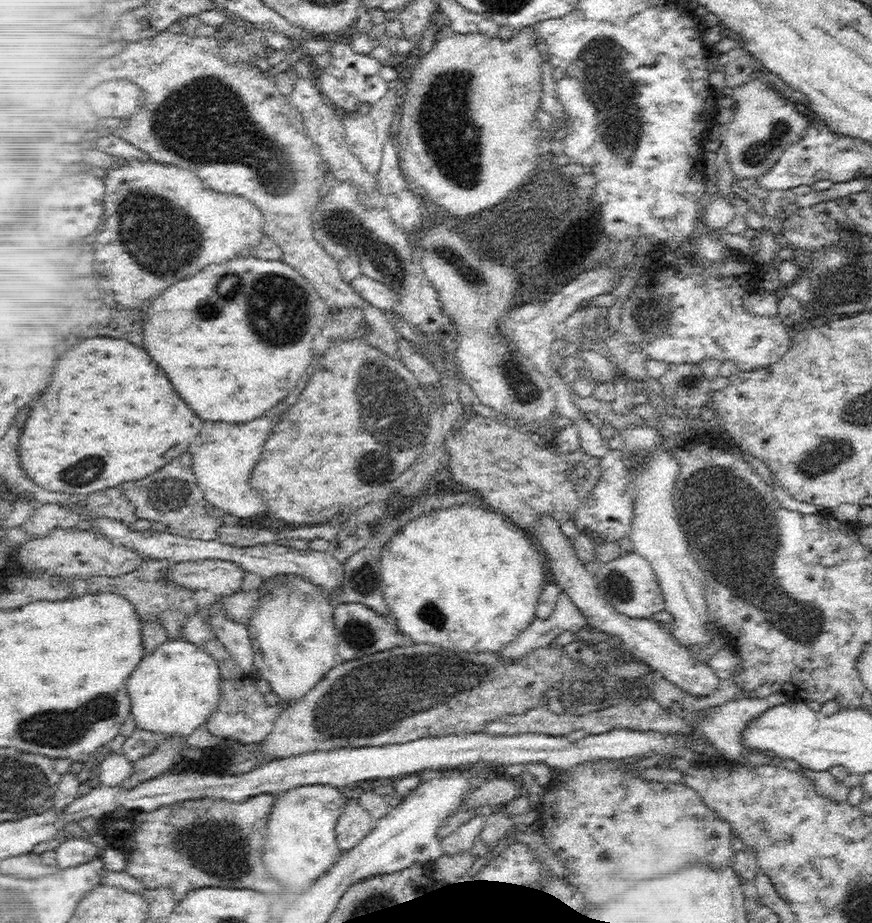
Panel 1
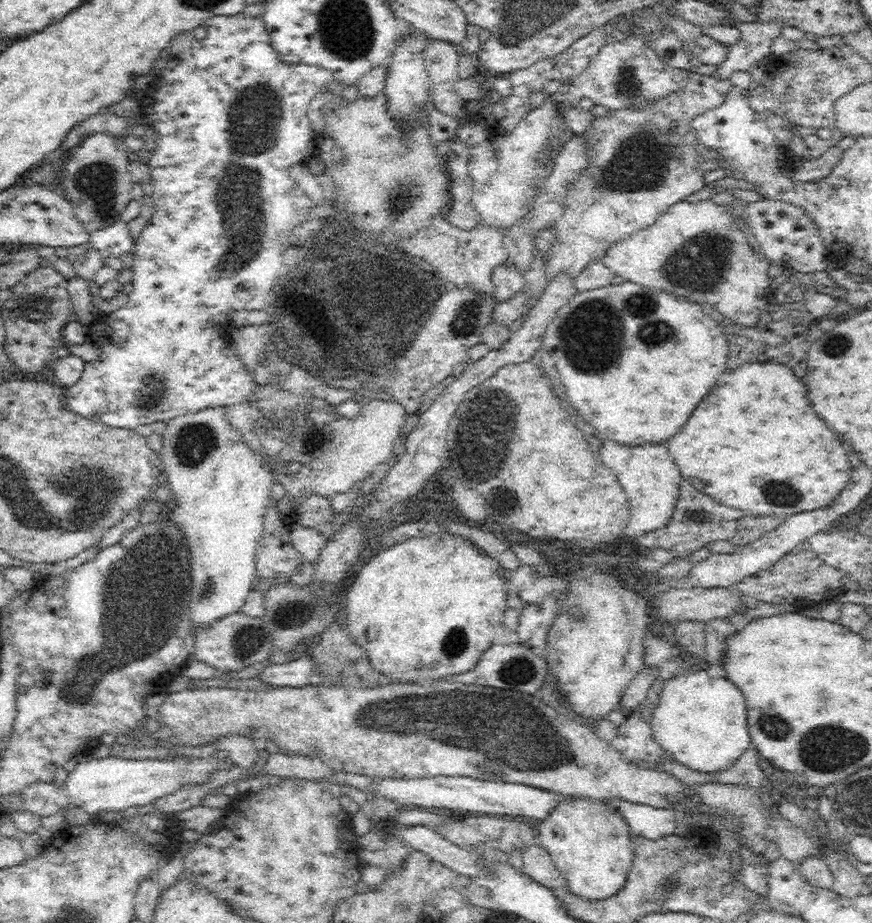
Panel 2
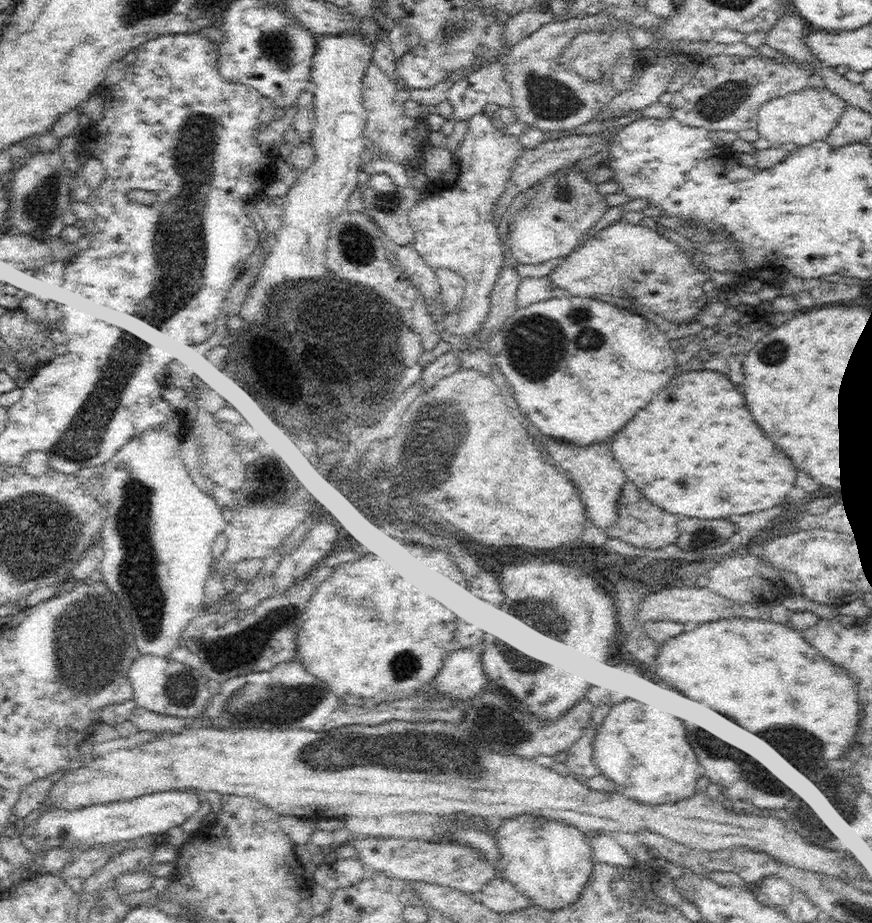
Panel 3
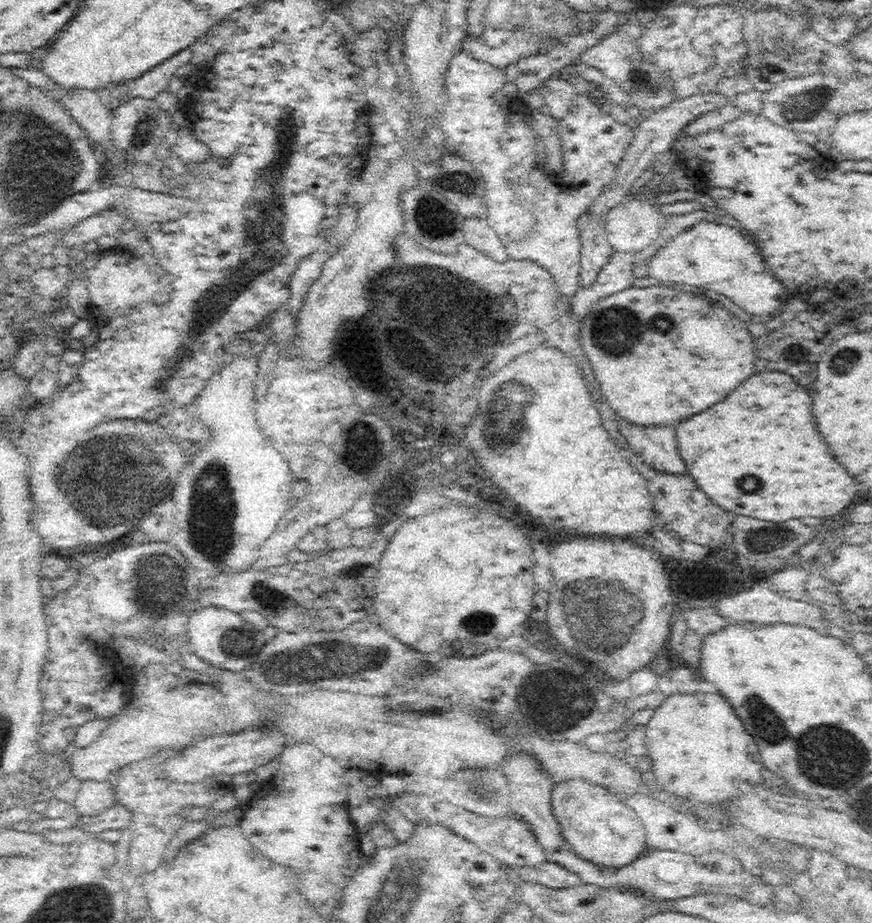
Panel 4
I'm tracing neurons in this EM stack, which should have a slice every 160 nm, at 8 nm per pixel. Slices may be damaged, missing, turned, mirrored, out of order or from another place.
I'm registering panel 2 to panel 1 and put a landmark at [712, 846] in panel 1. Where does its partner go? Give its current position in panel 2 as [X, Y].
[185, 901]

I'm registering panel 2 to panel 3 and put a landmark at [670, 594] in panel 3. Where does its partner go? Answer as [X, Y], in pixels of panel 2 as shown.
[713, 587]

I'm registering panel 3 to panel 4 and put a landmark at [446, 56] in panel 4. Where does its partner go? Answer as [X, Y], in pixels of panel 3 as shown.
[351, 72]

